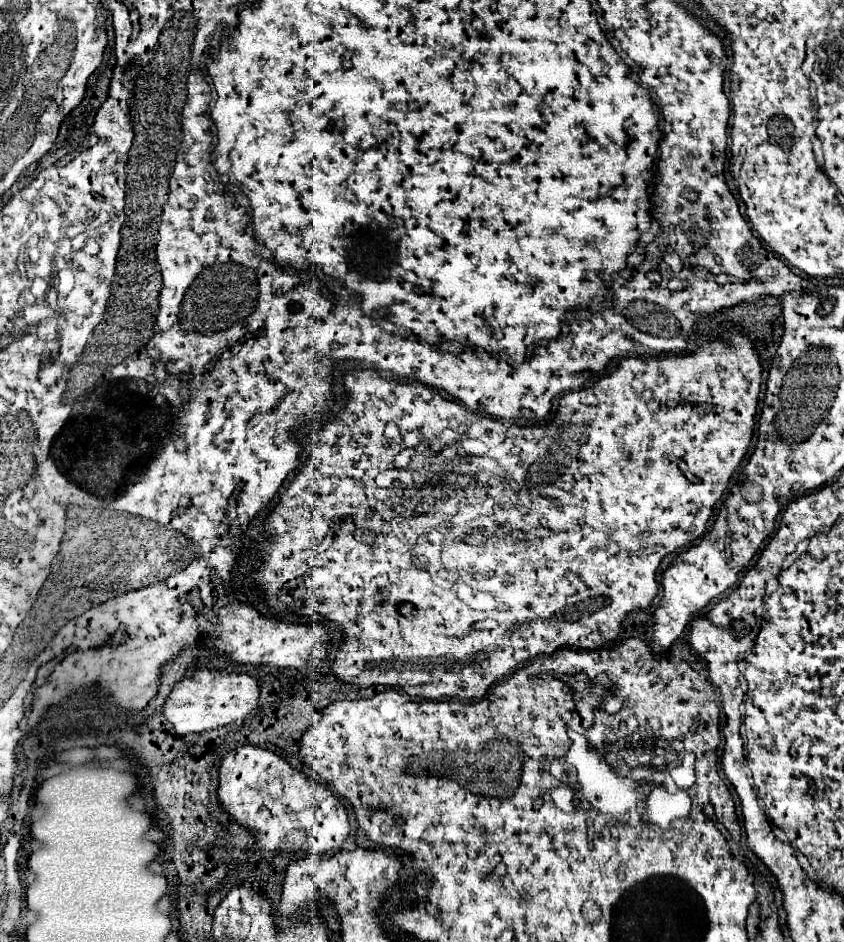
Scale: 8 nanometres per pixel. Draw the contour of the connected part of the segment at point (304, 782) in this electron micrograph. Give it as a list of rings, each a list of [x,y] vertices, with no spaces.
[[[252,745],[230,751],[220,769],[220,801],[224,809],[248,829],[260,831],[258,849],[278,853],[300,849],[310,837],[310,851],[338,851],[350,835],[346,807],[326,785],[316,785],[302,771],[292,769],[276,753]]]

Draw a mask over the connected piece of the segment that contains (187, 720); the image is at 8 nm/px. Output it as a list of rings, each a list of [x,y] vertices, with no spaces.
[[[200,669],[190,679],[182,679],[174,685],[170,697],[166,699],[164,715],[174,725],[178,735],[200,733],[244,721],[258,707],[258,699],[260,689],[254,677],[246,673],[220,673]]]

